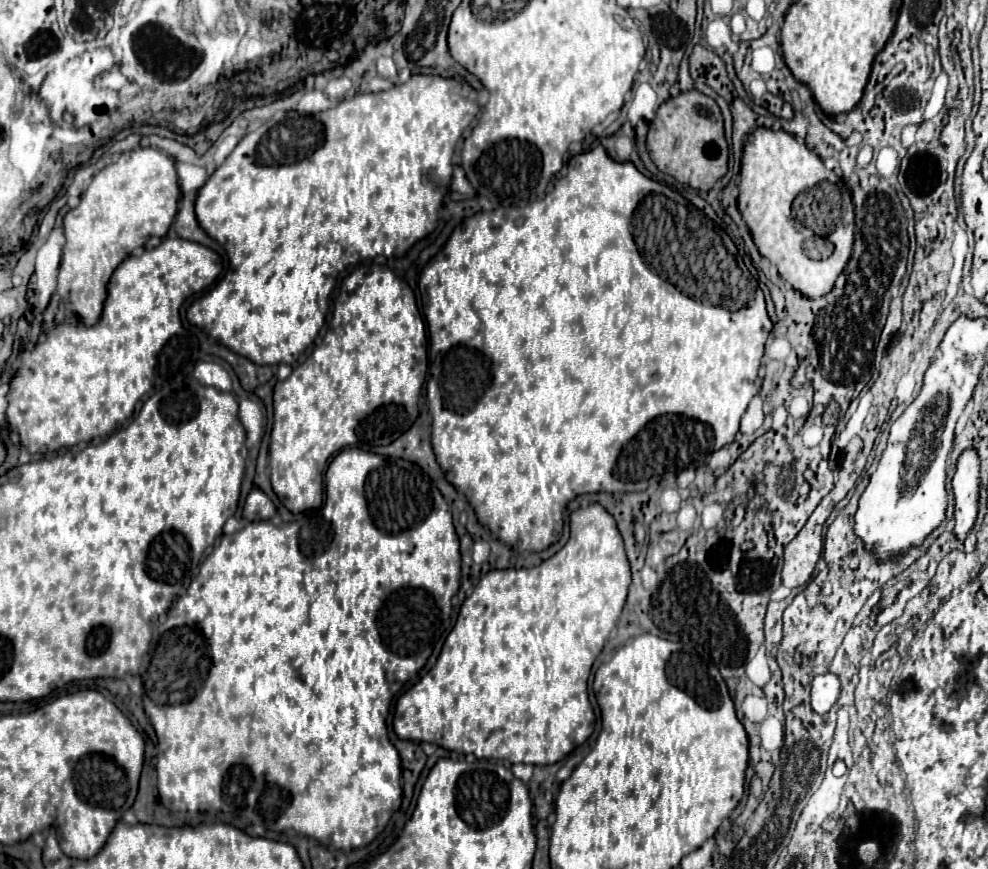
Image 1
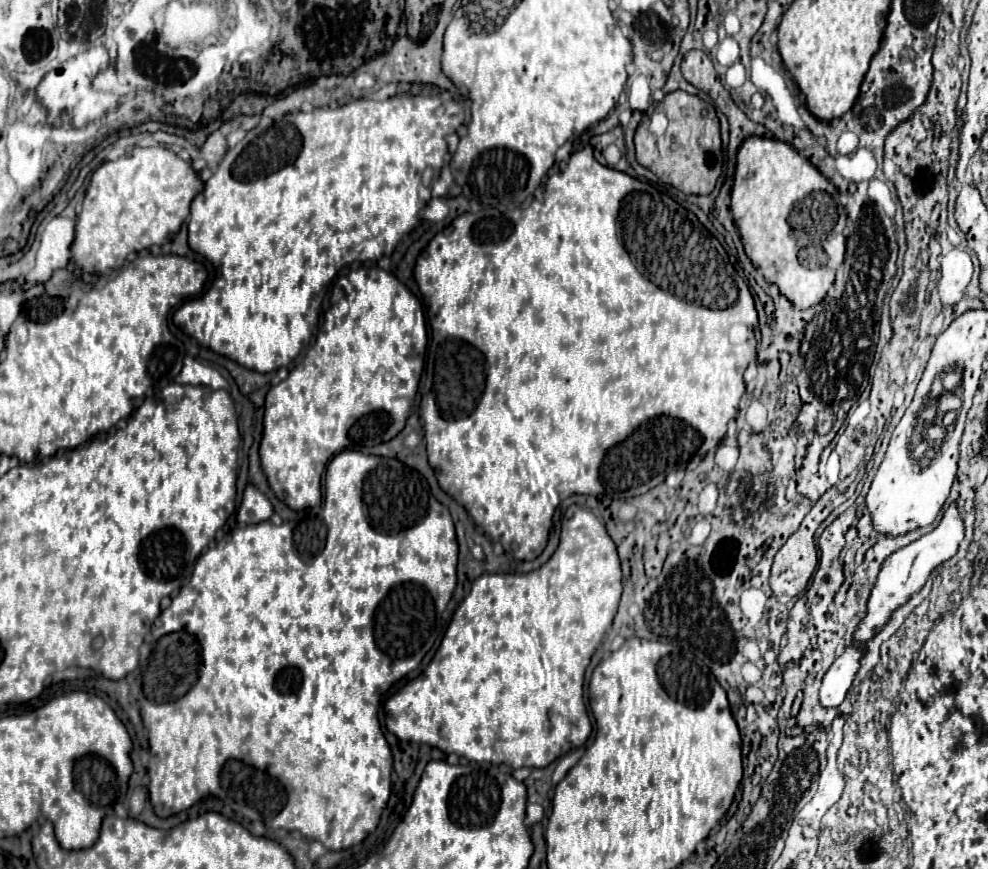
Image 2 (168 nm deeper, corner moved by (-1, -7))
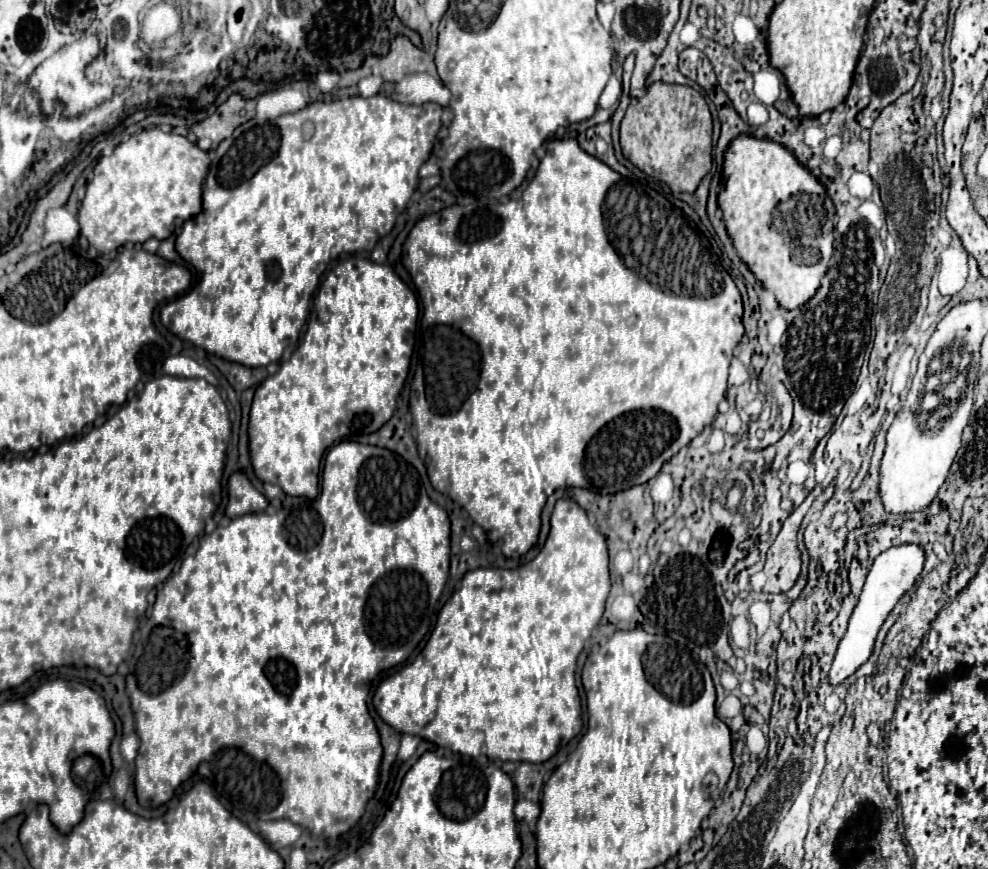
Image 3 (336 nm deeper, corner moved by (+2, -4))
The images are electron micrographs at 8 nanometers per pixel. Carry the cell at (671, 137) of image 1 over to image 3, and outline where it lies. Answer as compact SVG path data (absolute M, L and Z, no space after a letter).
M654 82L652 86L648 86L646 96L632 98L632 102L626 110L626 116L622 120L620 146L622 146L622 154L634 166L638 166L644 174L652 176L654 180L666 182L672 188L672 192L694 194L696 188L700 186L702 178L712 168L712 116L710 116L710 108L704 102L702 94L690 86Z

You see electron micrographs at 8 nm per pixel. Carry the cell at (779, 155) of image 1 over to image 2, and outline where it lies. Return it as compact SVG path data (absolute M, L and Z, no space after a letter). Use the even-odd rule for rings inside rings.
M747 137L741 143L729 209L747 257L761 270L754 279L766 294L775 285L797 309L809 309L825 297L845 255L845 223L839 221L837 195L833 183L789 143L765 137ZM817 261L825 263L811 265Z

